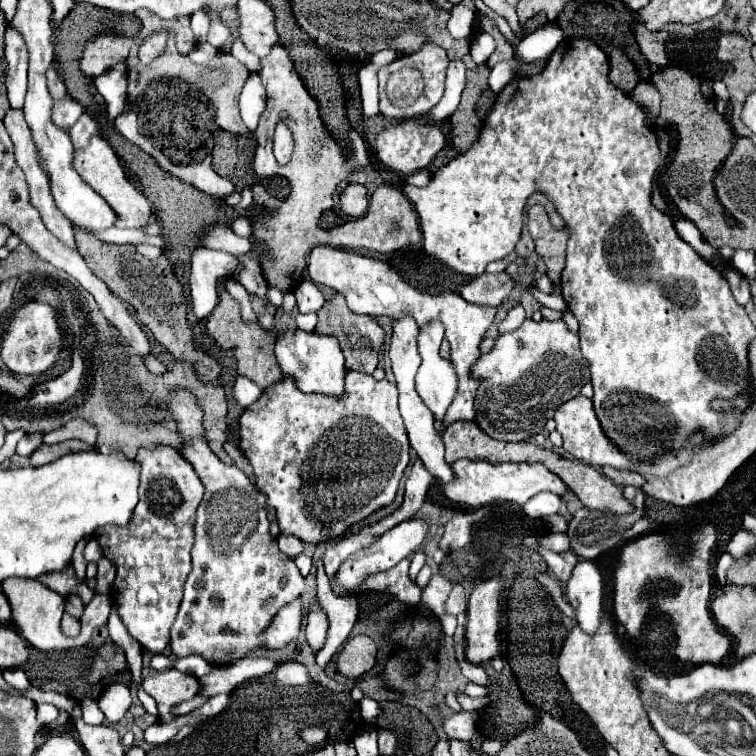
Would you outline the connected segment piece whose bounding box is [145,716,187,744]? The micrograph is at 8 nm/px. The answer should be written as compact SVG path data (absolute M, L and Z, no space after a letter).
M187 716L175 720L175 722L169 724L169 726L153 724L153 726L149 726L149 728L145 730L145 740L151 742L151 744L165 744L165 742L169 742L169 740L177 734L177 730L179 730L183 724L187 724Z

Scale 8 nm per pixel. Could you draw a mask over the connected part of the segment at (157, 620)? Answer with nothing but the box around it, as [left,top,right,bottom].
[95,444,203,654]

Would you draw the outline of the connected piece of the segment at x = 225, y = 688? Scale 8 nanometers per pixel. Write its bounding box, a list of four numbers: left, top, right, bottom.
[199,656,279,696]

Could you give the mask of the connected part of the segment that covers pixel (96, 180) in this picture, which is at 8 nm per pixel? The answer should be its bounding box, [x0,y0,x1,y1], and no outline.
[73,136,153,228]

